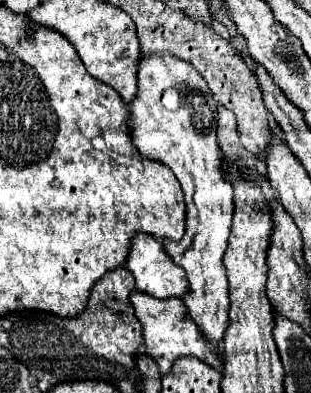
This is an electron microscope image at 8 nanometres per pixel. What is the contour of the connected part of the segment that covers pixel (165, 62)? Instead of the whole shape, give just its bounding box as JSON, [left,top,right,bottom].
[128,53,234,347]

